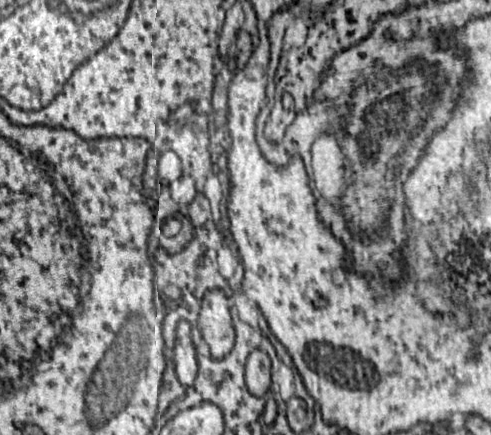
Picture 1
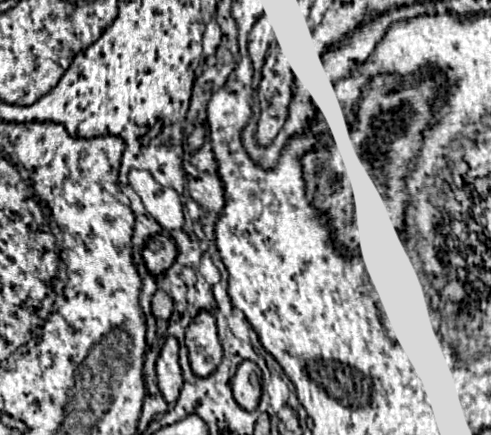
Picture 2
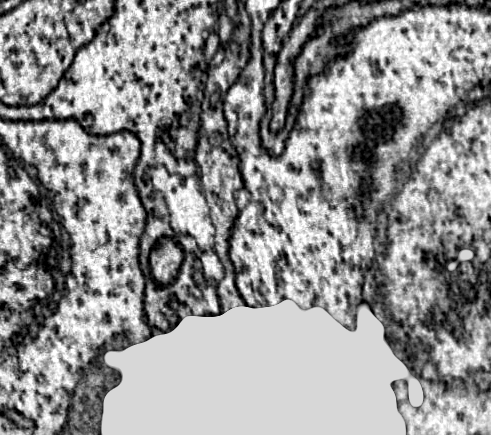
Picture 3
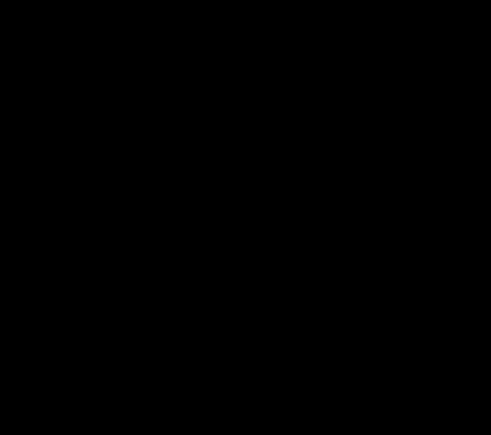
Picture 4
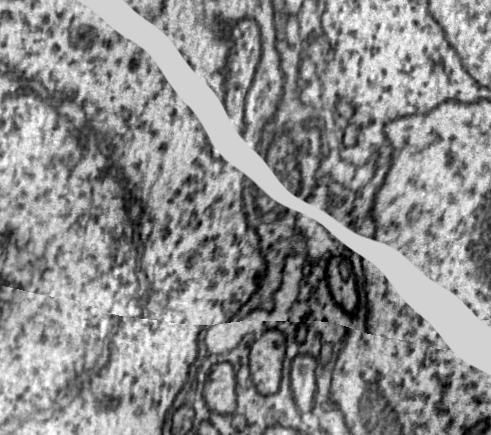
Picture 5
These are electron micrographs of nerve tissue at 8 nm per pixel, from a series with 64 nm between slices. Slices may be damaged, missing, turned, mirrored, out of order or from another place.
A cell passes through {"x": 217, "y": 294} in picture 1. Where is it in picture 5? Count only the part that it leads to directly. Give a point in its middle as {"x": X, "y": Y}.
{"x": 267, "y": 351}

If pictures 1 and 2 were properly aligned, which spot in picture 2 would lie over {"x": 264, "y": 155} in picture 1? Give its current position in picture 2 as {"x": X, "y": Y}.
{"x": 252, "y": 167}

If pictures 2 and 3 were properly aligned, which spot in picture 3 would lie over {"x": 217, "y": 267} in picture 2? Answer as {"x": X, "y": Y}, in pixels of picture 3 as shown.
{"x": 227, "y": 264}

